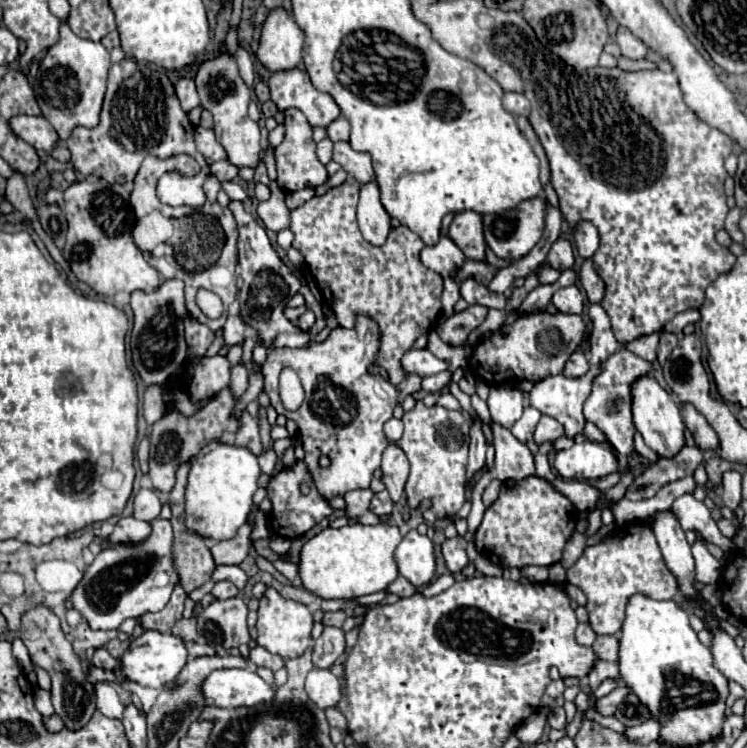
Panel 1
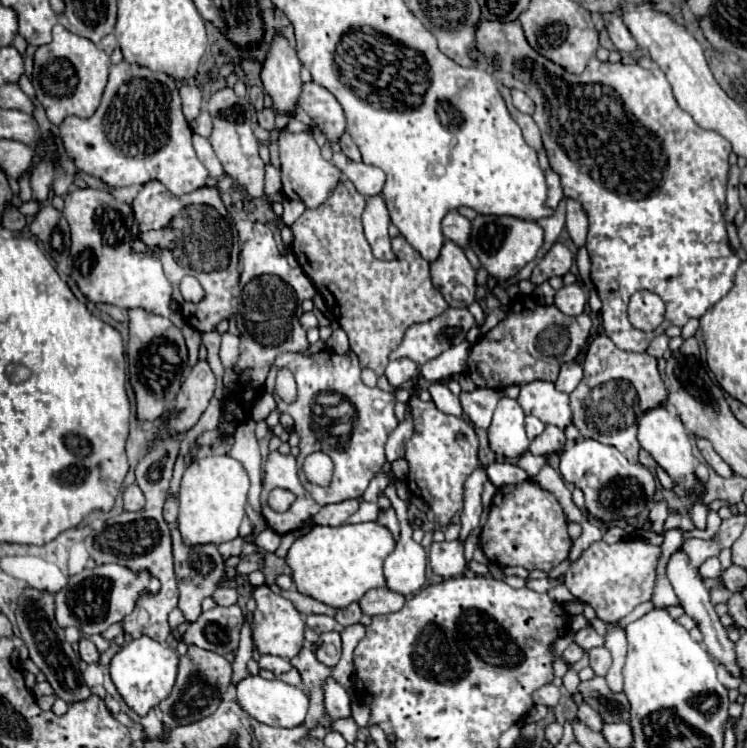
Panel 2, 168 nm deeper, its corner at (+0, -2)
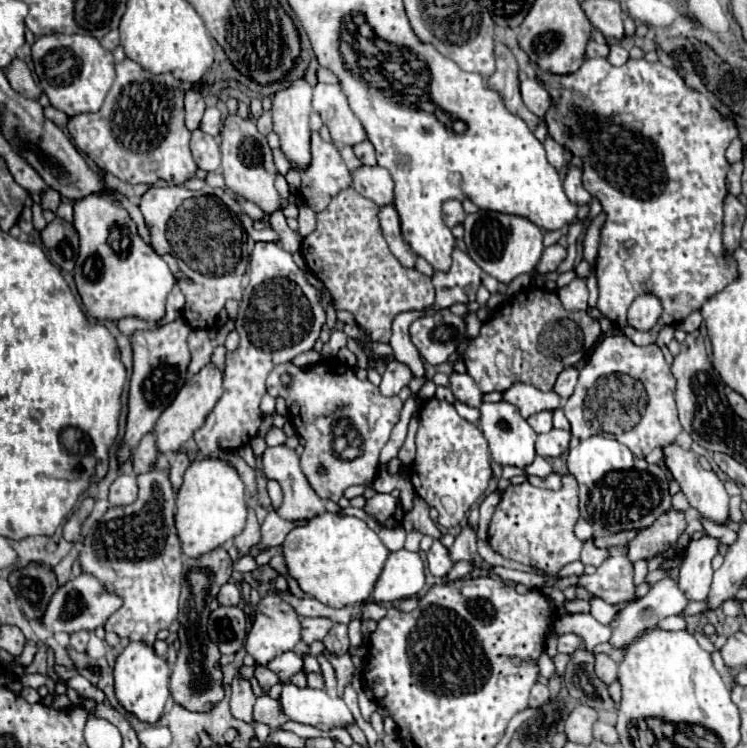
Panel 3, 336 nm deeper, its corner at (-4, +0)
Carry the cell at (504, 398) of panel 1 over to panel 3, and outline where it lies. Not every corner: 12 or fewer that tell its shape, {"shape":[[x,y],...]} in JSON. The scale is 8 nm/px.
{"shape":[[507,401],[481,403],[499,465],[531,465],[537,433]]}

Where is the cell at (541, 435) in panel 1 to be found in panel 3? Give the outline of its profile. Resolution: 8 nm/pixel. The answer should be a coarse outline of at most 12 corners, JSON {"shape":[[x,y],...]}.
{"shape":[[551,429],[537,437],[537,455],[561,457],[571,433]]}

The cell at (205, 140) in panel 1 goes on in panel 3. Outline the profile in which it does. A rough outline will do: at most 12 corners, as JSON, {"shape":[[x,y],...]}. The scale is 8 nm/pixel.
{"shape":[[191,133],[191,153],[199,169],[215,171],[221,151],[215,137]]}

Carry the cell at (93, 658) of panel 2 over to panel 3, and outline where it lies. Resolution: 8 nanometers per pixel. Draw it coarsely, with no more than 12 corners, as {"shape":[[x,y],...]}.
{"shape":[[89,631],[71,635],[71,647],[85,651],[89,643]]}

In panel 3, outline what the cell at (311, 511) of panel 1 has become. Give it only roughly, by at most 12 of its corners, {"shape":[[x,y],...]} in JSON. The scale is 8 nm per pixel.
{"shape":[[285,445],[267,447],[263,471],[283,489],[277,515],[289,521],[325,513]]}

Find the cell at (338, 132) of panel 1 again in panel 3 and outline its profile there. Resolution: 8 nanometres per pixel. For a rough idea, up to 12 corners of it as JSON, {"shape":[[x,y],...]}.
{"shape":[[369,141],[357,143],[355,155],[363,165],[375,165],[375,149]]}

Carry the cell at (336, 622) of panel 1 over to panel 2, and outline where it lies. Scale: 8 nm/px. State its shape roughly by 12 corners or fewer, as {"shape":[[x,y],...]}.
{"shape":[[309,615],[307,627],[317,635],[343,627],[327,615]]}

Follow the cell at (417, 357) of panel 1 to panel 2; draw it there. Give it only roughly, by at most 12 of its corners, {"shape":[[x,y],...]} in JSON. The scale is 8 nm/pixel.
{"shape":[[411,359],[391,361],[385,377],[391,387],[419,375],[419,367]]}

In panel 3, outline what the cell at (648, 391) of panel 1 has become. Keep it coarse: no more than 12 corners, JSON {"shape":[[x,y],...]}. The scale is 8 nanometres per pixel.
{"shape":[[663,445],[665,467],[691,507],[715,523],[729,517],[729,495],[691,449]]}

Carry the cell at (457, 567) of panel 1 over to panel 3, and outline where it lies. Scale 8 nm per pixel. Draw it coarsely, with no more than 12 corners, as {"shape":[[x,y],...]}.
{"shape":[[439,539],[427,553],[431,575],[447,577],[455,565]]}

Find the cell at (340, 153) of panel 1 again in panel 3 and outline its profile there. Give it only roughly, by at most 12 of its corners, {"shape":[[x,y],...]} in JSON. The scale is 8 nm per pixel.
{"shape":[[361,165],[351,173],[355,191],[379,207],[393,203],[385,167]]}

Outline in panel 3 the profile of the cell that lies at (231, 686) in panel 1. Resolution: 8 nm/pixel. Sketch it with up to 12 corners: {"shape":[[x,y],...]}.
{"shape":[[283,683],[279,703],[289,721],[323,731],[353,715],[341,697]]}

